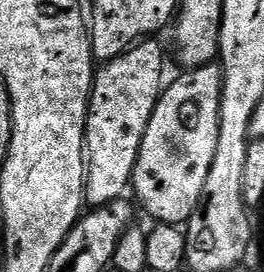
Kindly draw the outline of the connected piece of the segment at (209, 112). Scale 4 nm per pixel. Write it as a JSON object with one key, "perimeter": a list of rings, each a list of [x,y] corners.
{"perimeter":[[[216,63],[185,70],[176,80],[165,86],[163,97],[146,125],[146,137],[142,137],[142,149],[138,153],[136,167],[132,170],[131,190],[136,190],[140,203],[153,215],[156,223],[187,224],[198,201],[202,197],[202,185],[206,185],[206,173],[214,161],[214,149],[218,149],[218,125],[220,124],[220,98],[224,88],[224,73]]]}

